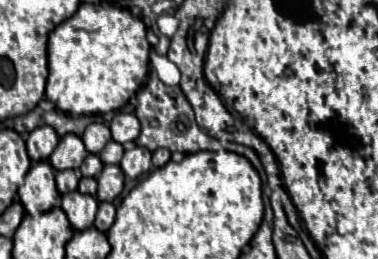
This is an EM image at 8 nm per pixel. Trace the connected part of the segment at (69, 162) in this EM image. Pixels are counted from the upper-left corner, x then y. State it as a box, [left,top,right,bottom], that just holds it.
[49,133,87,171]

